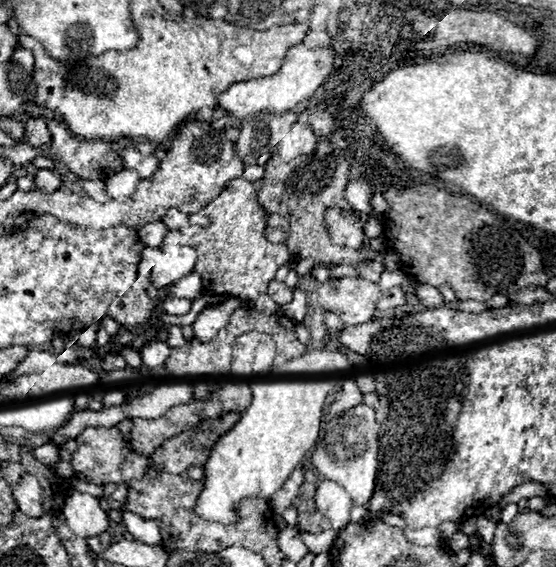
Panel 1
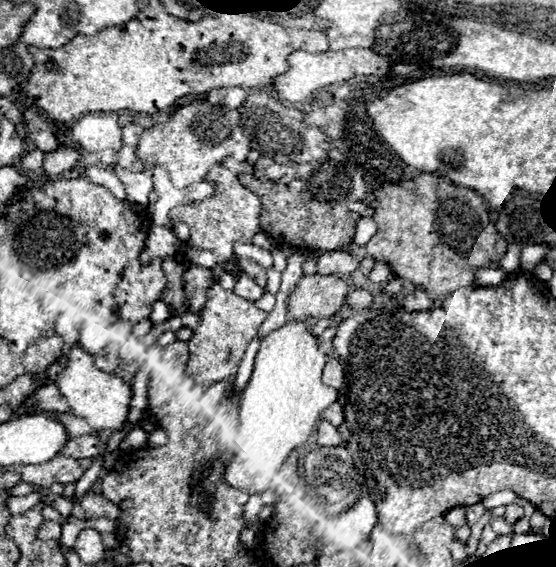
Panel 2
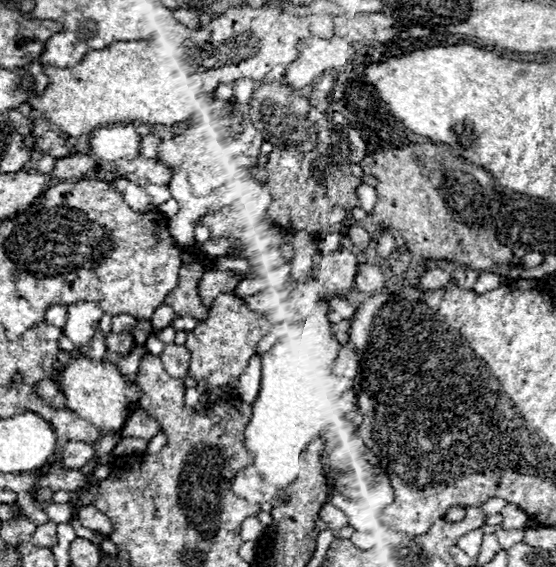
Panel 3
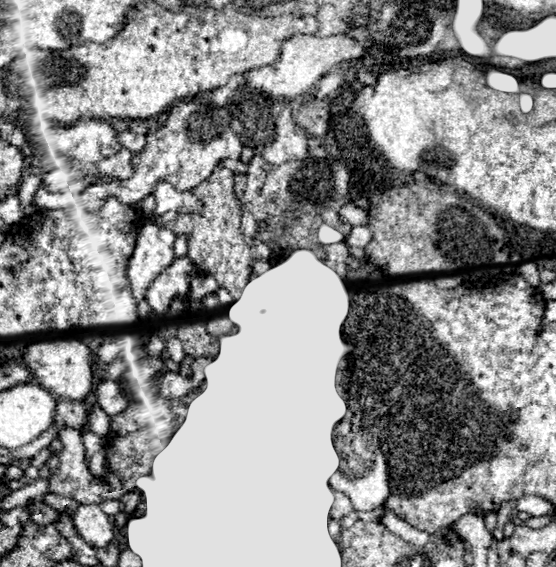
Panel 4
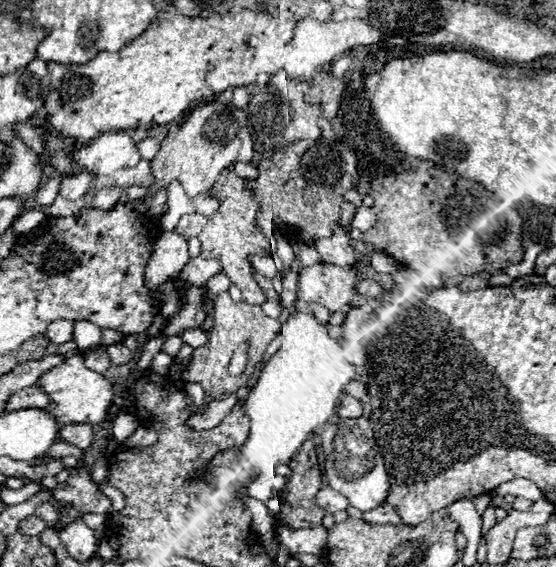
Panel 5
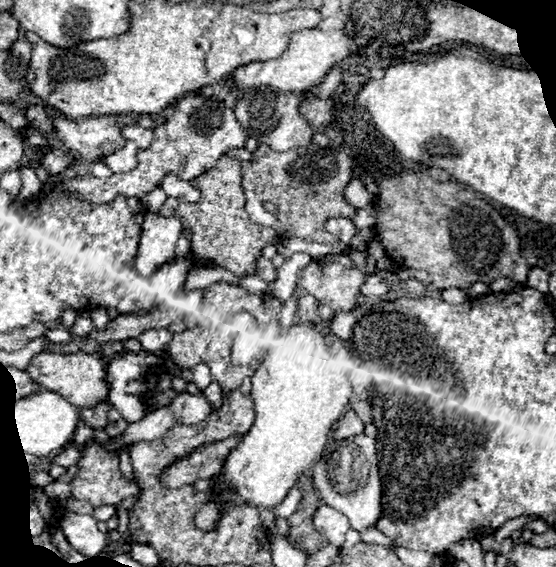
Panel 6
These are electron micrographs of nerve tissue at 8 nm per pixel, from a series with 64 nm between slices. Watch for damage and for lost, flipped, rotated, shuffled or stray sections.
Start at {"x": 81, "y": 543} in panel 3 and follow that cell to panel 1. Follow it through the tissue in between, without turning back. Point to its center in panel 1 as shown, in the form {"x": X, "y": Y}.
{"x": 81, "y": 511}

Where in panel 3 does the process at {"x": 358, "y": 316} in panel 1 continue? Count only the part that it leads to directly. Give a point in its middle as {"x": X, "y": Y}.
{"x": 334, "y": 274}

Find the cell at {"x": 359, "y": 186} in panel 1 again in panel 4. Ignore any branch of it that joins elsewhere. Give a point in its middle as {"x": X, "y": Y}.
{"x": 357, "y": 218}

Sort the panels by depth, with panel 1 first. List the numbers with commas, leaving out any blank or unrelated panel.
1, 6, 4, 5, 2, 3

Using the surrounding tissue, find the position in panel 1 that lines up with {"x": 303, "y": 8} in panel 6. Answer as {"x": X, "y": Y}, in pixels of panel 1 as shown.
{"x": 299, "y": 23}

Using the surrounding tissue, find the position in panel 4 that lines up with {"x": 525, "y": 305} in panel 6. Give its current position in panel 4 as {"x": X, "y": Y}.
{"x": 515, "y": 293}

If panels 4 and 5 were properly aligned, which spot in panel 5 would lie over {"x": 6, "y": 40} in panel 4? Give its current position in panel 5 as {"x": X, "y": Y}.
{"x": 20, "y": 42}

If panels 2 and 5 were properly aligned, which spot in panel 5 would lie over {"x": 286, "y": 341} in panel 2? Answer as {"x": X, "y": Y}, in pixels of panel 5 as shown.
{"x": 297, "y": 329}

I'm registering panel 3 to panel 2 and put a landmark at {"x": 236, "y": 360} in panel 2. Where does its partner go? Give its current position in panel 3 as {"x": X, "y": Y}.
{"x": 240, "y": 367}

